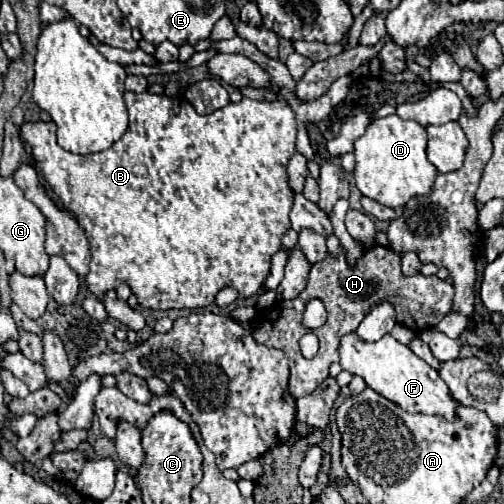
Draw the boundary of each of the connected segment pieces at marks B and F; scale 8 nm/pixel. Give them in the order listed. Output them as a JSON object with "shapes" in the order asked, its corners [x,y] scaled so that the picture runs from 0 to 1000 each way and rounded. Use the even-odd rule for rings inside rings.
{"shapes":[[[[292,179],[280,187],[248,183],[248,210],[256,218],[256,258],[244,266],[240,278],[232,278],[216,298],[192,302],[192,306],[169,306],[149,310],[133,298],[125,298],[113,286],[113,250],[109,242],[50,242],[42,250],[46,278],[62,290],[65,313],[73,321],[73,333],[81,349],[93,357],[93,365],[109,377],[109,385],[121,393],[125,409],[145,421],[157,448],[169,456],[181,488],[181,540],[169,548],[173,567],[188,587],[204,591],[212,575],[228,575],[240,560],[252,560],[260,567],[260,579],[276,591],[276,603],[284,611],[300,615],[335,615],[335,611],[399,611],[427,599],[427,587],[438,571],[462,567],[470,571],[474,587],[490,591],[518,575],[526,552],[534,548],[538,508],[558,492],[558,468],[565,456],[577,452],[573,440],[573,417],[581,405],[581,381],[569,369],[569,321],[585,306],[585,270],[589,270],[589,242],[581,246],[581,218],[562,198],[498,198],[482,194],[478,202],[462,206],[454,202],[446,214],[427,218],[423,226],[395,230],[383,210],[363,194],[339,194],[339,190],[308,190]]],[[[692,659],[673,679],[673,722],[681,734],[716,746],[728,766],[736,766],[756,786],[792,802],[800,813],[835,817],[835,821],[871,821],[887,833],[903,829],[907,794],[895,790],[891,770],[875,758],[867,734],[859,734],[843,714],[823,706],[812,687],[796,683],[780,667],[764,667],[748,679],[724,679],[708,667],[708,659]]]]}

